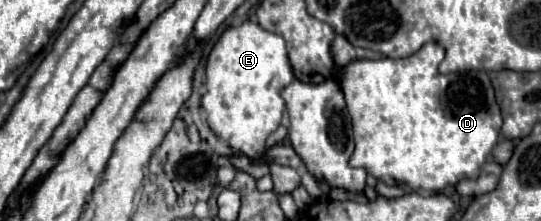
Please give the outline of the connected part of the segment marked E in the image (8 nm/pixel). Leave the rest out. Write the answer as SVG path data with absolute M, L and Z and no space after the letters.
M252 21L224 29L206 63L206 93L202 95L202 109L210 129L234 151L248 157L260 157L266 151L266 137L278 129L284 113L280 91L292 81L294 73L280 35L268 33Z

